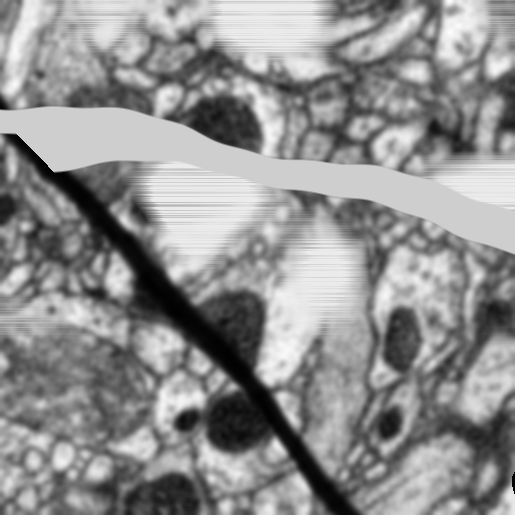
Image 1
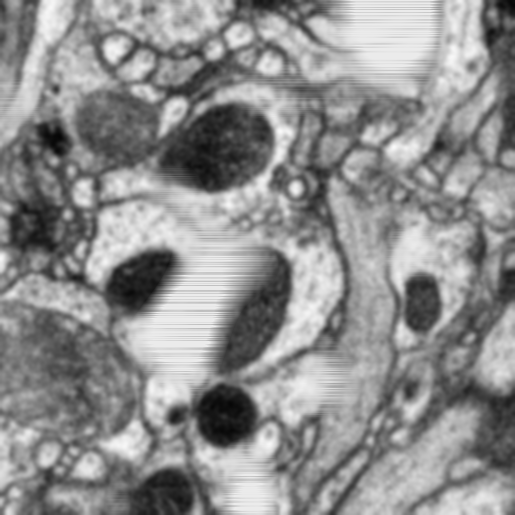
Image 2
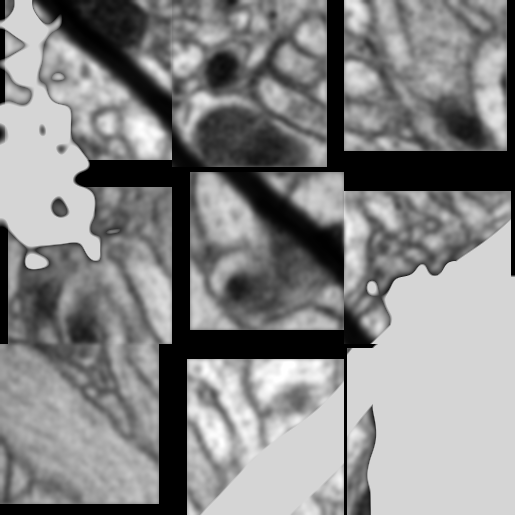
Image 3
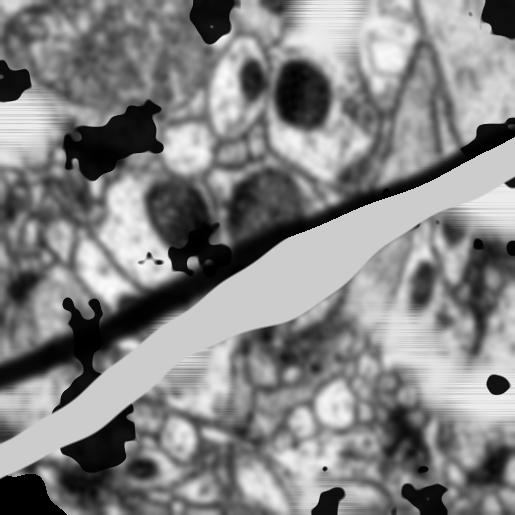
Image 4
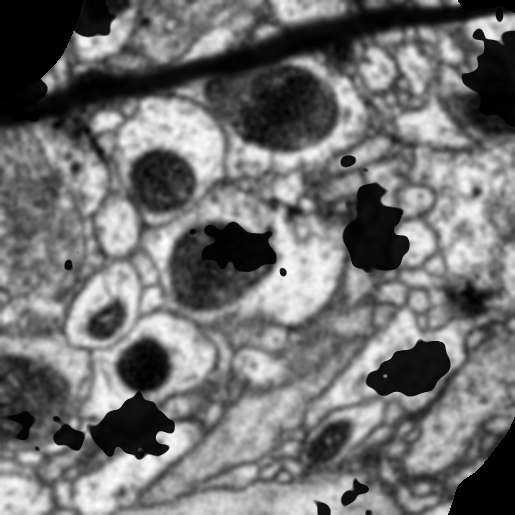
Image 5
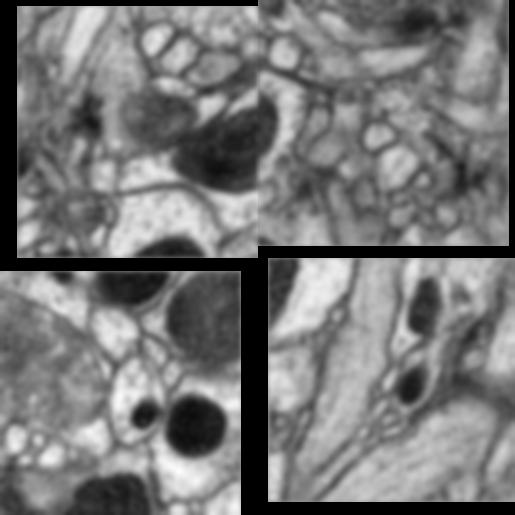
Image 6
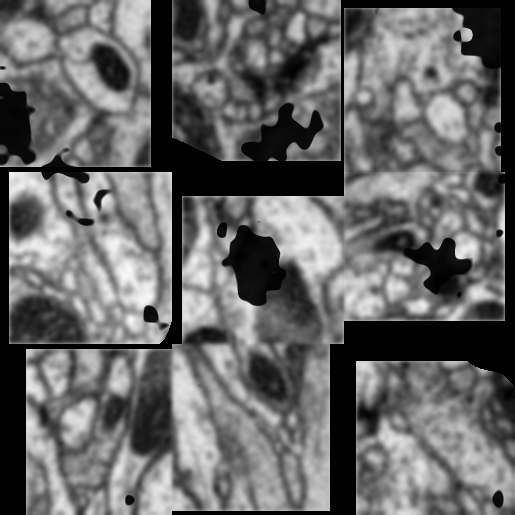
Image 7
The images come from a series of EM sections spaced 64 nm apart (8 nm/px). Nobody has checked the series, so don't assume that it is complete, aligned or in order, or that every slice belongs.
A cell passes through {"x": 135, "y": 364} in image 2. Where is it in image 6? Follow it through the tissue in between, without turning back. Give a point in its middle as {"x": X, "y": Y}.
{"x": 119, "y": 332}

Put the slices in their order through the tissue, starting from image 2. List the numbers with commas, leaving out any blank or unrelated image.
2, 1, 6, 4, 5, 7, 3

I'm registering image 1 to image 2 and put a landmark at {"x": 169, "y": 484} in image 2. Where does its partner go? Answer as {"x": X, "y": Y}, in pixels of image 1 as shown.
{"x": 175, "y": 487}

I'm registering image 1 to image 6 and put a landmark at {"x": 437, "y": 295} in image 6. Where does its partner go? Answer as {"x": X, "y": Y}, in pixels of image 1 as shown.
{"x": 412, "y": 326}

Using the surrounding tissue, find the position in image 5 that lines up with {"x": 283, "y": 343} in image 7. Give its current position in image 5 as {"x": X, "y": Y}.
{"x": 196, "y": 266}

